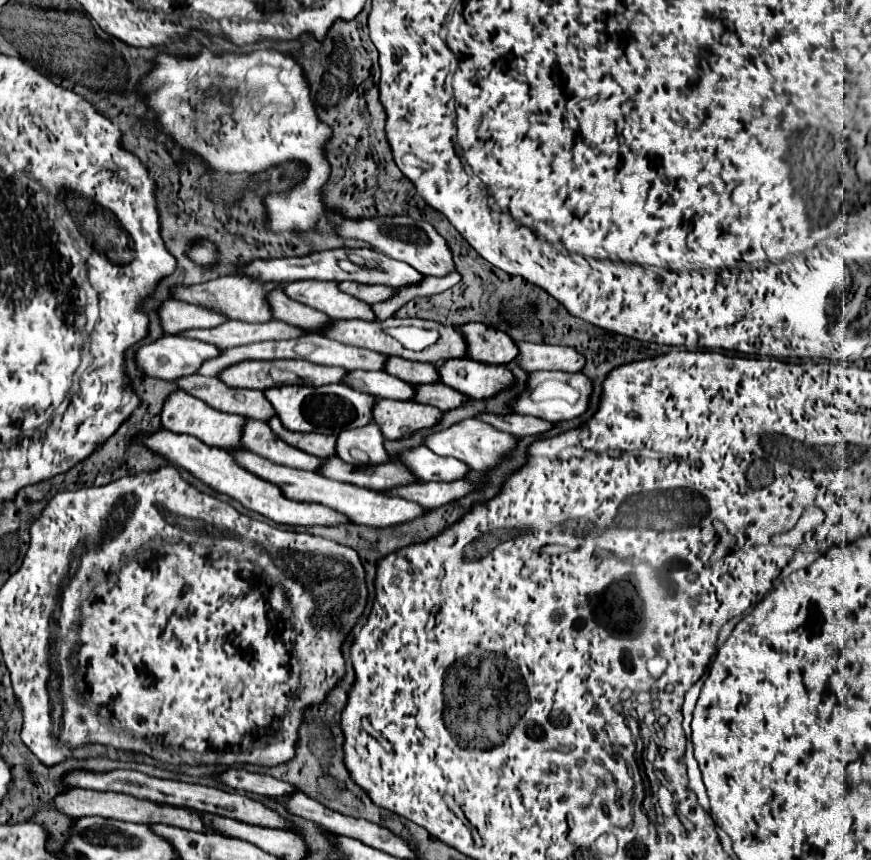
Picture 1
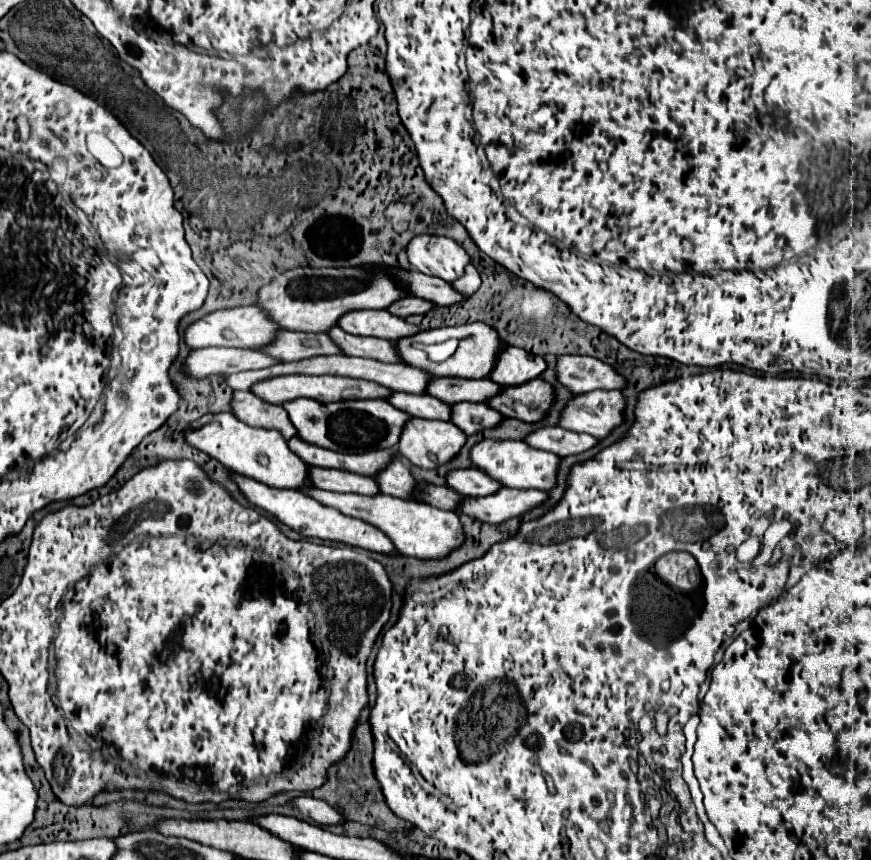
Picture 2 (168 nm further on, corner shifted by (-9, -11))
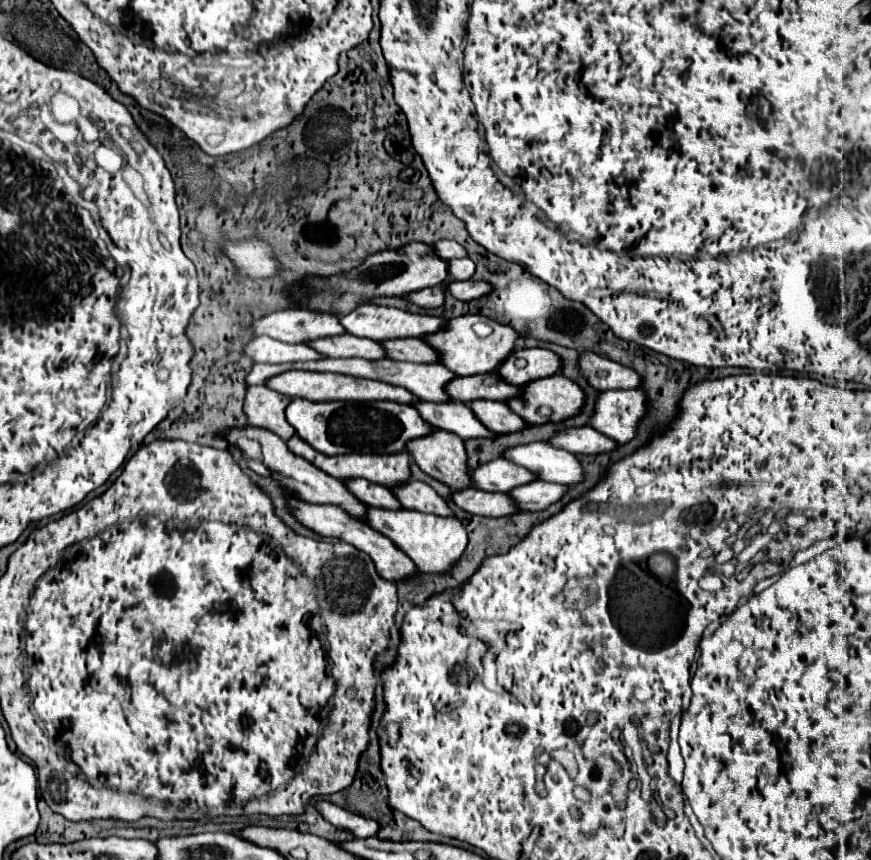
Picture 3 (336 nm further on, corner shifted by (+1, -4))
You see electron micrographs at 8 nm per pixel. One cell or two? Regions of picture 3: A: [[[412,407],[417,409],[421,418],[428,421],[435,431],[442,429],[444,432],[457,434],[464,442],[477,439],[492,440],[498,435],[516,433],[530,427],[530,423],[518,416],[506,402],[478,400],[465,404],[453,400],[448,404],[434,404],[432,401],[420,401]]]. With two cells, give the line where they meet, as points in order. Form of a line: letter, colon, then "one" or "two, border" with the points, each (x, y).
A: two, border (468, 404), (475, 415), (488, 428), (498, 434)

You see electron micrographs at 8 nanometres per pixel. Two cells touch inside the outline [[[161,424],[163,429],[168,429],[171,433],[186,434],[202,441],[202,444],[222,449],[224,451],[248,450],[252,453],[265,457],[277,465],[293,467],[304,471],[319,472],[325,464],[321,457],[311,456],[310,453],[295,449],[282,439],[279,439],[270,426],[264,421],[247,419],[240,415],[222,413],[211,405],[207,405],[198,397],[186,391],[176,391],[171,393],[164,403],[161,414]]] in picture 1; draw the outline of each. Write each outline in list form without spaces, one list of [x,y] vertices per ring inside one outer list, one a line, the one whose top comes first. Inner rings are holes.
[[[176,391],[171,393],[164,403],[161,414],[161,424],[163,429],[168,429],[171,433],[186,434],[202,441],[202,444],[222,449],[224,451],[245,450],[242,446],[242,433],[247,423],[247,417],[231,413],[217,411],[211,405],[207,405],[198,397],[186,391]]]
[[[247,419],[241,442],[245,450],[257,453],[277,465],[319,472],[325,464],[325,460],[321,457],[311,456],[310,453],[302,452],[286,444],[272,432],[270,426],[264,421]]]

